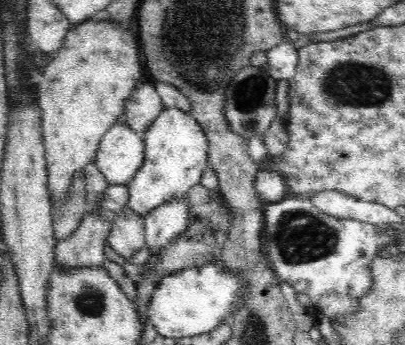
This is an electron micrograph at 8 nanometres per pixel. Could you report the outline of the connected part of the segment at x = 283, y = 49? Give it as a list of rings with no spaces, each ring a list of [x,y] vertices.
[[[284,40],[283,43],[269,49],[267,54],[267,65],[264,69],[277,81],[280,79],[291,79],[295,75],[297,63],[299,63],[299,49],[293,42]]]

